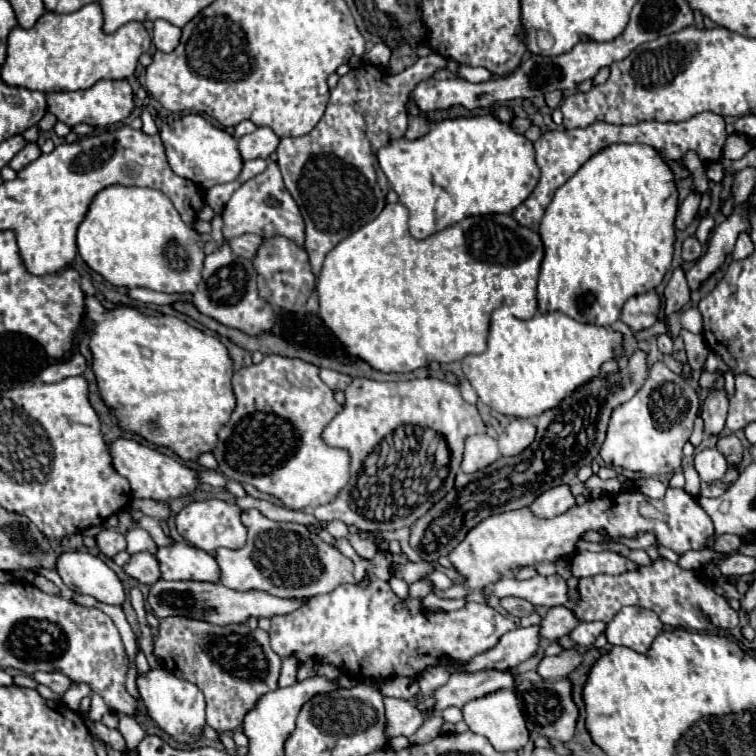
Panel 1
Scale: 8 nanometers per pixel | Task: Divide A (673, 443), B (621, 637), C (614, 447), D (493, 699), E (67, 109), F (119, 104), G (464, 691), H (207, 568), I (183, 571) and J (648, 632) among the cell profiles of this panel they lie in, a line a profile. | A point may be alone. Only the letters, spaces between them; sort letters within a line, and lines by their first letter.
A C
B J
D
E F
G
H I

